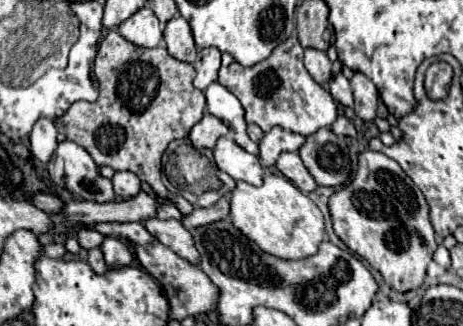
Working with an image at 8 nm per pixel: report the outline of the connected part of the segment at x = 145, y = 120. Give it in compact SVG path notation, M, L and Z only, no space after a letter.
M116 28L108 30L104 40L98 46L98 56L94 62L94 74L100 80L100 96L96 102L76 102L72 104L60 118L56 118L56 128L62 132L68 140L82 146L98 166L110 166L114 170L130 170L134 172L142 182L150 184L152 190L168 198L182 213L190 214L193 206L182 196L170 194L166 186L162 184L162 154L166 146L176 138L186 138L190 128L202 118L206 98L204 92L196 90L192 86L192 80L196 76L194 68L186 62L180 62L172 58L166 50L166 46L158 48L140 48L124 40Z

